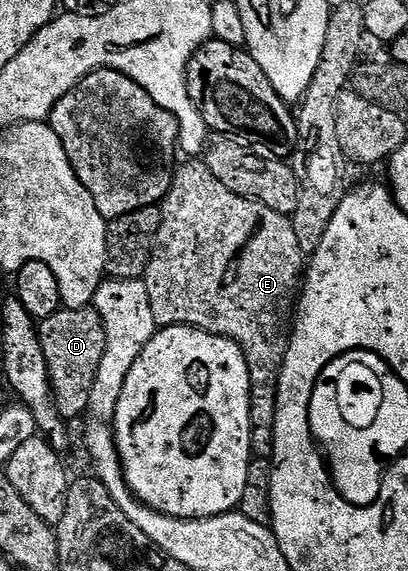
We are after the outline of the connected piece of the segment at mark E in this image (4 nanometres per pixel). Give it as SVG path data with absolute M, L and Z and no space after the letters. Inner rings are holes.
M188 159L173 172L172 186L165 195L160 205L160 230L156 236L156 244L152 246L152 258L146 267L143 275L143 283L150 295L150 311L154 311L154 319L157 326L167 327L170 325L185 325L201 329L207 333L215 333L221 337L231 337L238 343L240 350L246 355L246 367L250 371L250 391L252 392L252 452L256 457L272 456L272 428L276 422L276 400L278 399L278 387L282 367L286 359L291 331L294 327L293 319L298 303L299 289L302 283L302 276L306 269L306 255L298 244L298 235L294 232L291 216L270 211L261 201L251 201L242 195L234 195L230 187L218 183L210 172L210 167L204 165L203 160Z

